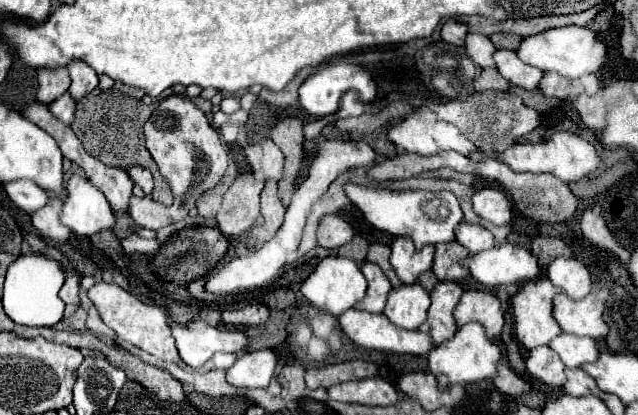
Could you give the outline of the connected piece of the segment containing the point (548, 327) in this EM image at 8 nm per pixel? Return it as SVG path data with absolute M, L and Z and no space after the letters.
M539 277L531 283L525 283L511 299L515 335L527 349L549 345L551 339L561 333L561 327L551 313L553 297L557 293L561 291L555 289L547 277Z

